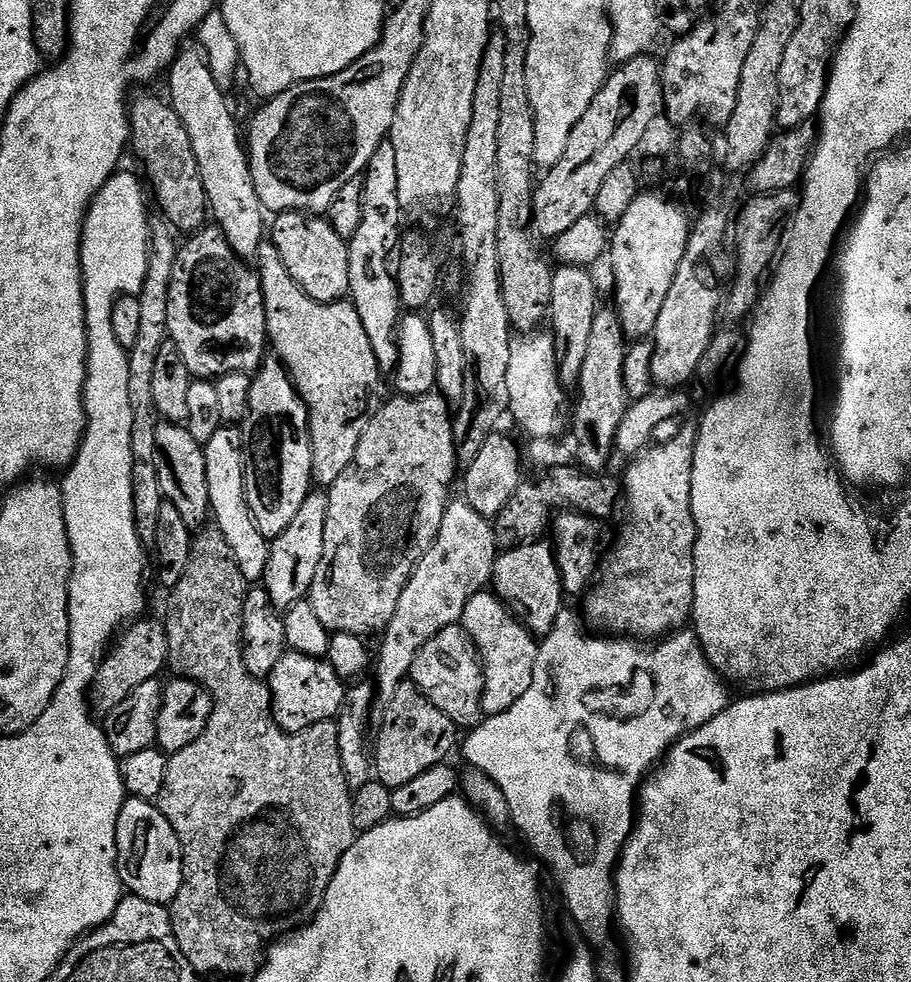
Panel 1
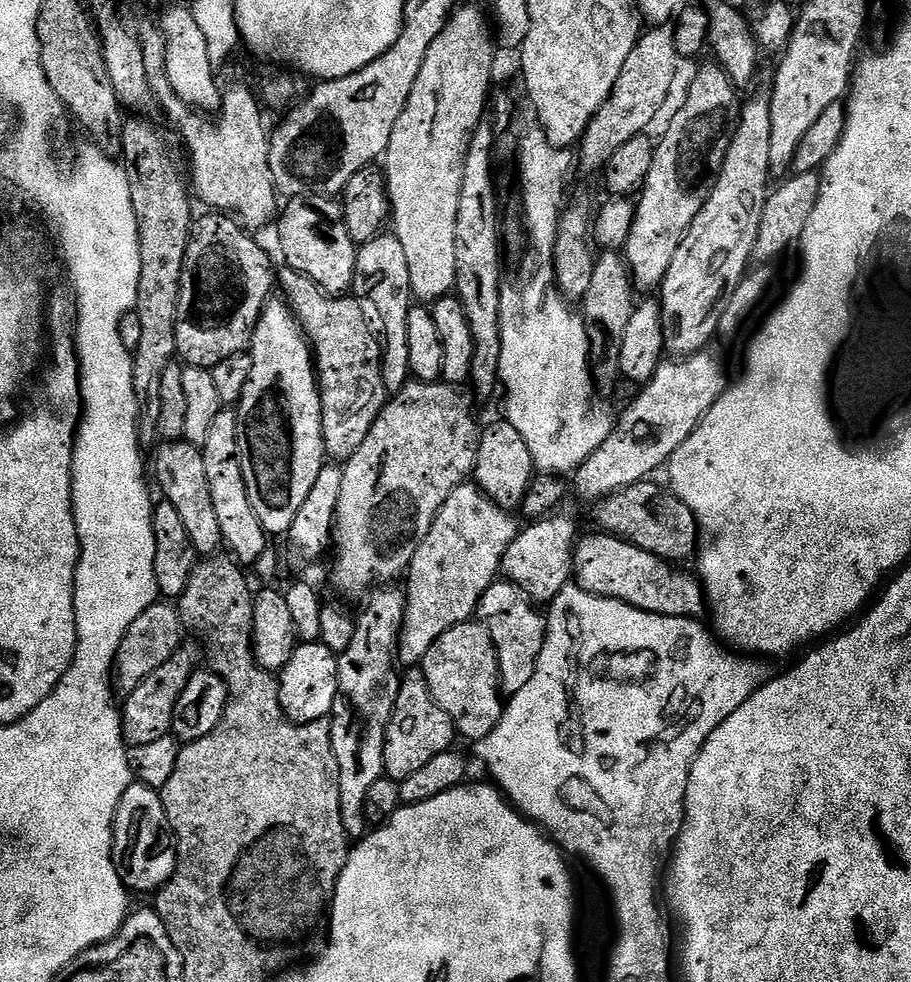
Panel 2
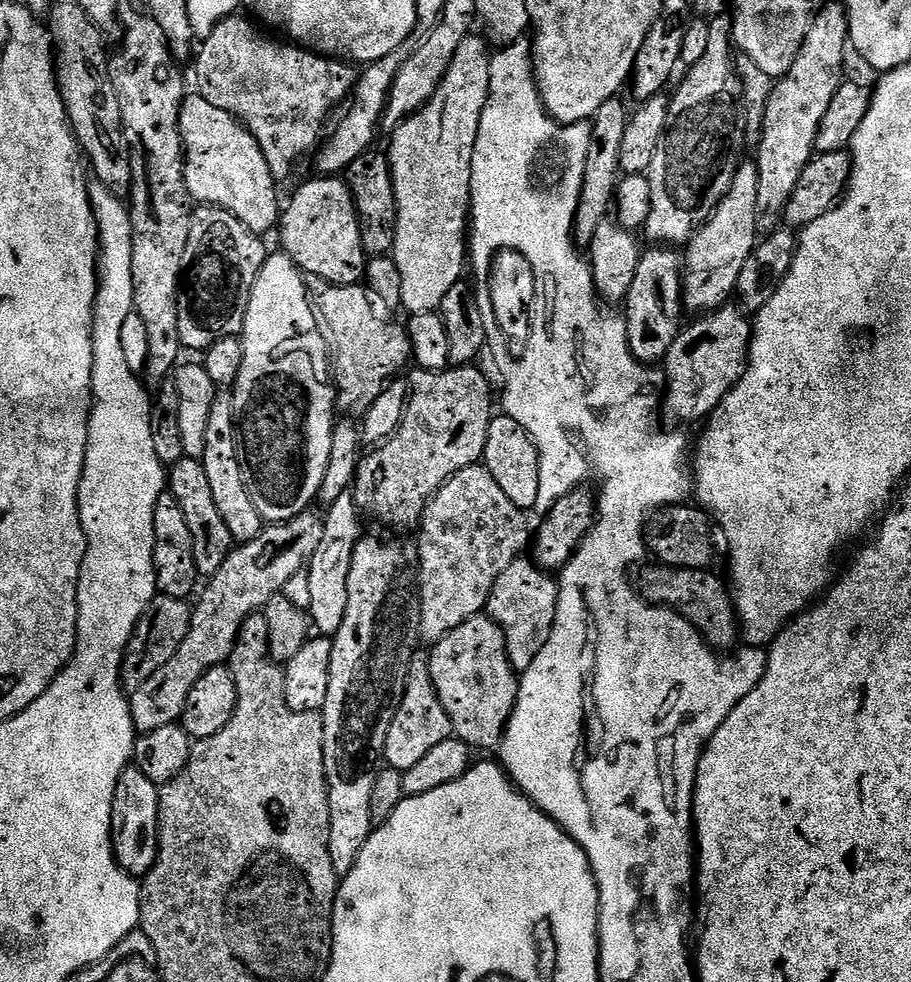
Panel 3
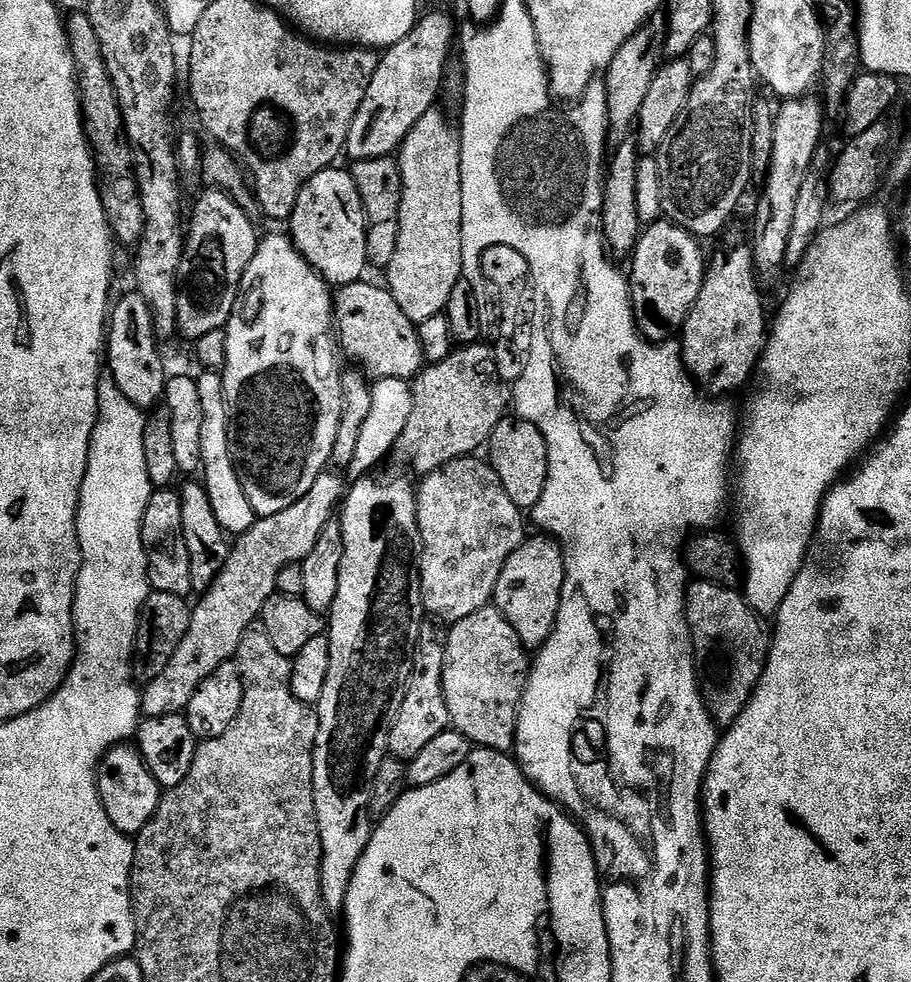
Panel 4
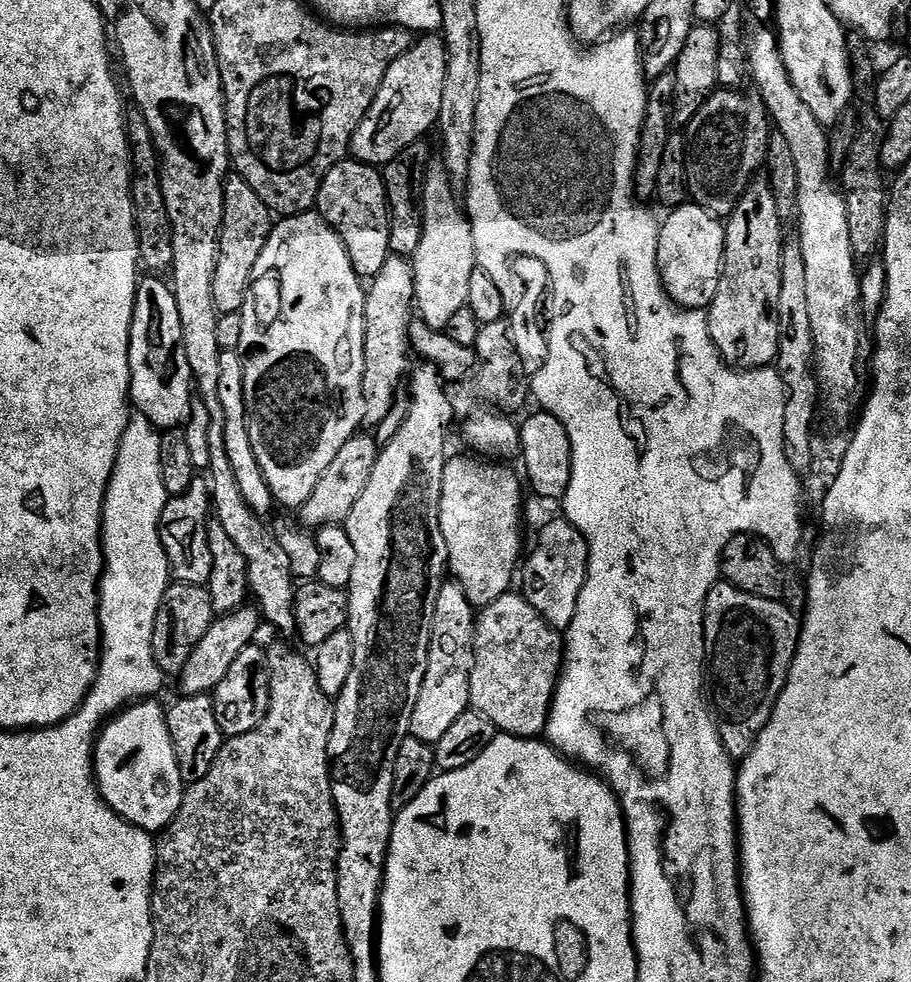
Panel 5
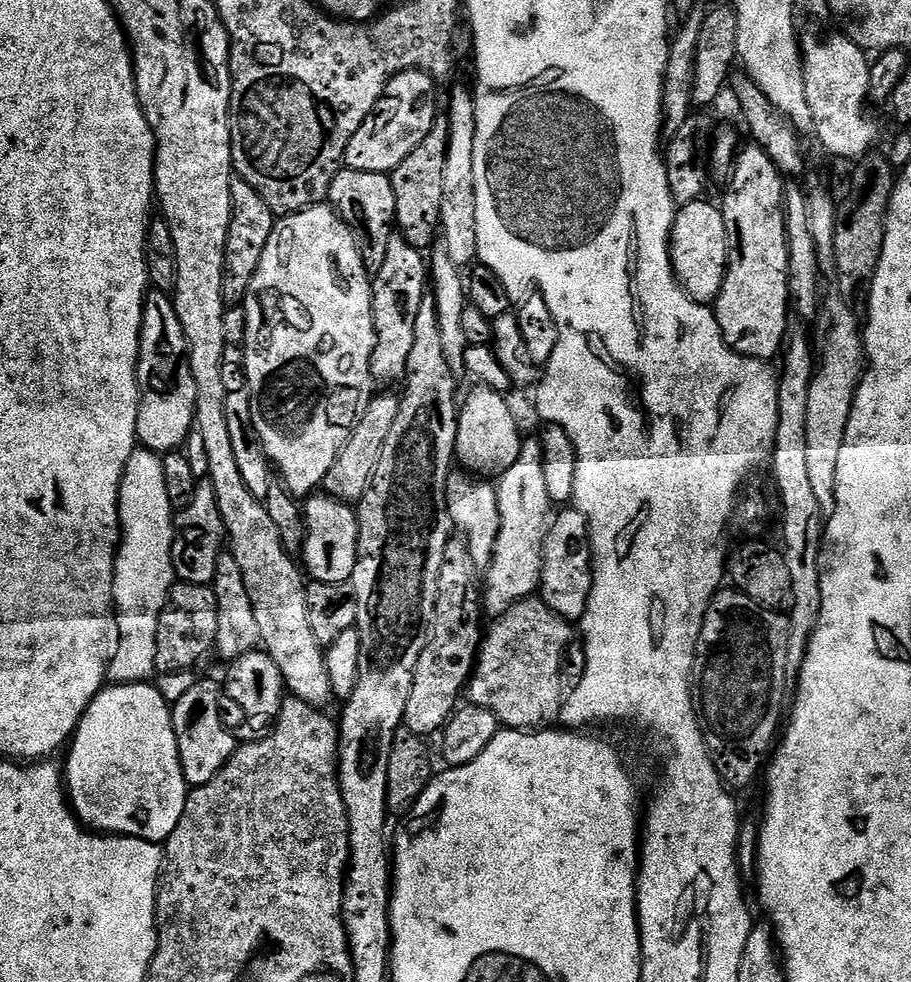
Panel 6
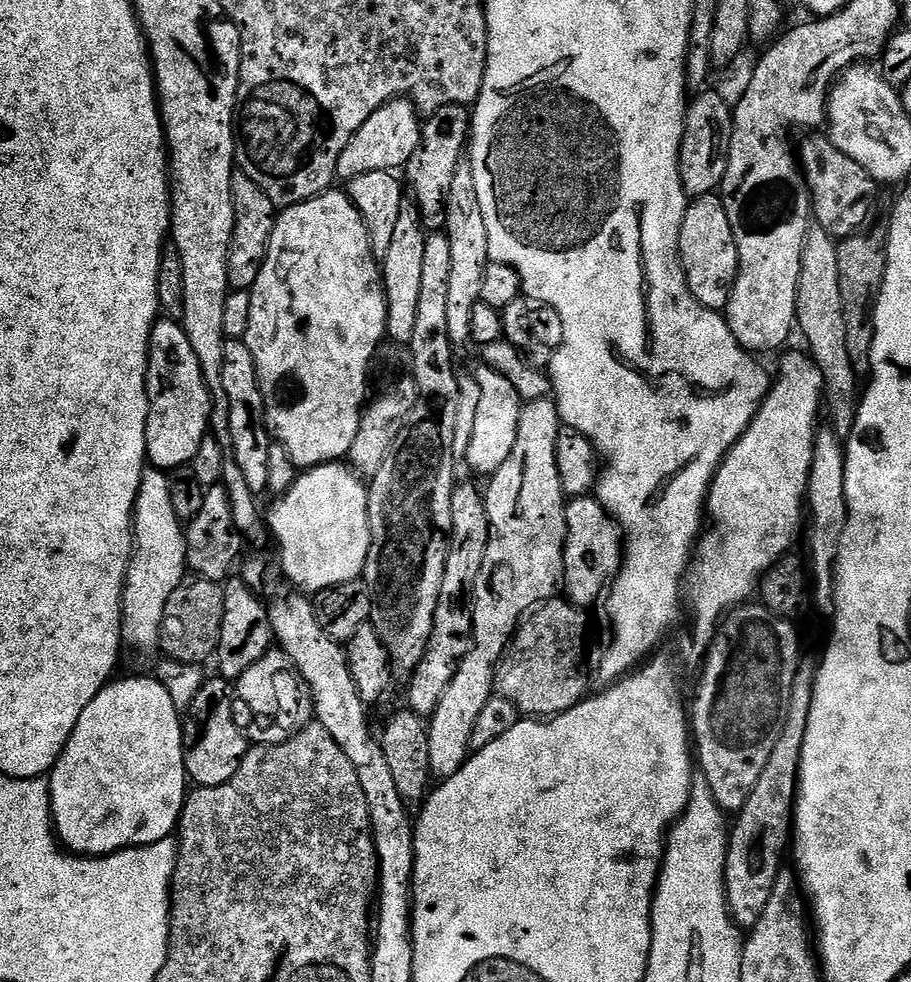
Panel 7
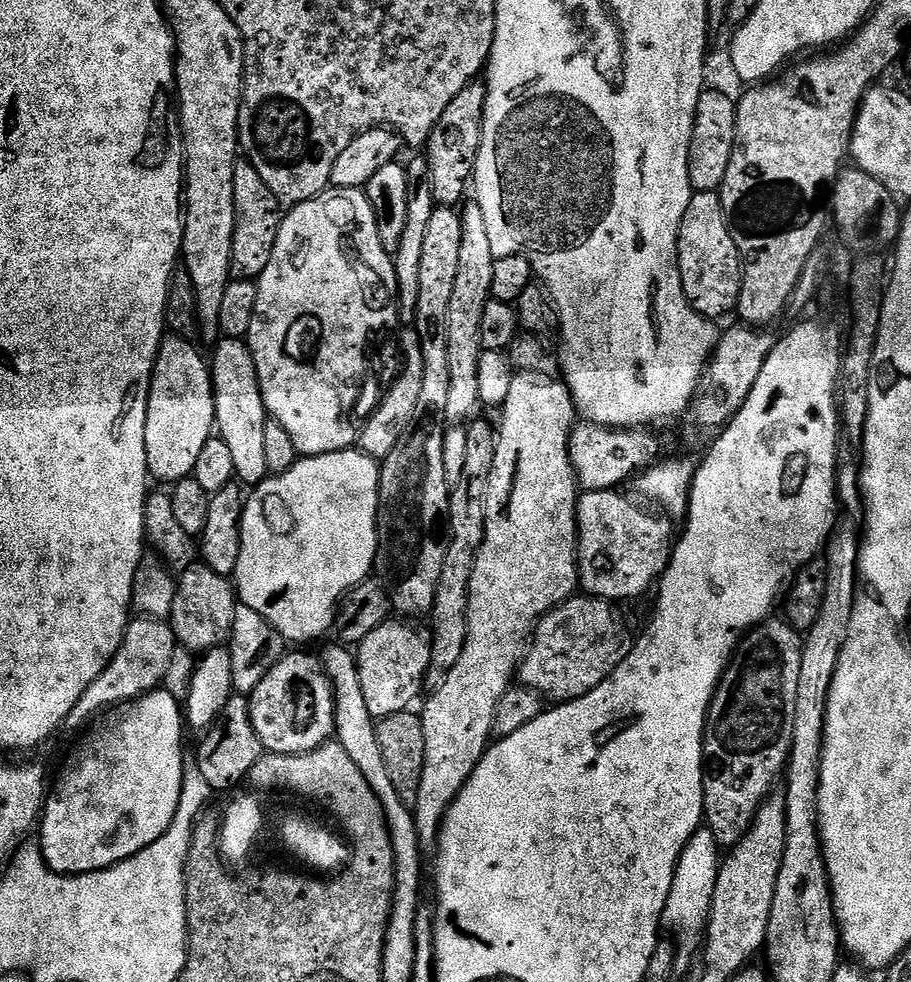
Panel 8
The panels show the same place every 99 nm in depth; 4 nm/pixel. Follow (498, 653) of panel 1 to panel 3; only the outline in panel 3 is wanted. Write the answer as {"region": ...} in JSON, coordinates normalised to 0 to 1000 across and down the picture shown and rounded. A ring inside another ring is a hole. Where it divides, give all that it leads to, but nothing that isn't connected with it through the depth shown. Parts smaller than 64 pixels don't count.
{"region":[[[569,568],[551,580],[536,610],[535,626],[553,642],[558,654],[558,669],[568,685],[573,686],[591,670],[595,658],[604,654],[610,623],[614,621],[615,595],[605,581],[598,580],[587,569]]]}

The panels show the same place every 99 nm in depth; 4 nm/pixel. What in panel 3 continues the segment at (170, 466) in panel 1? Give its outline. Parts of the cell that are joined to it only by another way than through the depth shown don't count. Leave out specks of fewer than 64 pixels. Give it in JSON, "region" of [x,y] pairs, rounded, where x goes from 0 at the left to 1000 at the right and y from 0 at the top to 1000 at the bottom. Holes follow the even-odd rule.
{"region":[[[201,466],[188,474],[182,485],[182,493],[187,498],[187,504],[195,507],[195,513],[204,523],[204,532],[213,548],[216,584],[224,589],[237,587],[239,580],[244,580],[248,568],[252,568],[257,551],[252,544],[252,536],[248,536],[248,527],[244,525],[235,509],[235,499],[231,499],[231,487],[226,487],[223,467]]]}

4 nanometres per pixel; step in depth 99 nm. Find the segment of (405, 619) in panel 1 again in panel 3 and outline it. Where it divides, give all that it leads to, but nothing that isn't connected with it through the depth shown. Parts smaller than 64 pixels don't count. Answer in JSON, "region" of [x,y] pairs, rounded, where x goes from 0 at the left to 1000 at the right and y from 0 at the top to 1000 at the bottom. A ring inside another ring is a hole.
{"region":[[[530,471],[518,473],[512,479],[498,483],[482,501],[470,510],[465,527],[459,535],[461,550],[461,652],[467,657],[480,656],[494,642],[507,637],[516,629],[528,626],[535,620],[538,609],[551,580],[560,576],[581,557],[582,538],[576,518],[570,517],[555,505],[551,495],[542,489],[542,483]]]}

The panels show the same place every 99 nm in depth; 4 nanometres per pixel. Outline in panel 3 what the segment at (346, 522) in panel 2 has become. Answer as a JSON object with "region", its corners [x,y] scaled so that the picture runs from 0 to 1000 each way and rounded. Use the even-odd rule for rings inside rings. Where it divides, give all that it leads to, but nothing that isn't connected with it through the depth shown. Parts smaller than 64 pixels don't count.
{"region":[[[493,373],[485,379],[457,377],[453,380],[452,404],[446,407],[439,435],[426,448],[409,455],[405,464],[403,461],[396,467],[389,494],[392,514],[401,522],[404,520],[430,538],[456,539],[465,527],[470,510],[482,501],[487,492],[498,483],[530,469],[542,423],[540,391],[523,373]]]}

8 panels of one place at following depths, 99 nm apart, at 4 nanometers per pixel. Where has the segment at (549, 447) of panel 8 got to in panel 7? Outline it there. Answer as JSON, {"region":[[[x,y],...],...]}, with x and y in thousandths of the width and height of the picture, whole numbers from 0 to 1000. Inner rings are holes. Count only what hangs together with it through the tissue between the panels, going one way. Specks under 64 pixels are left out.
{"region":[[[605,406],[586,407],[574,412],[569,430],[568,449],[560,466],[551,476],[538,485],[531,514],[536,520],[536,535],[540,537],[536,545],[533,568],[529,572],[529,580],[525,585],[523,599],[518,603],[518,647],[516,659],[508,672],[501,679],[494,699],[490,699],[490,707],[485,707],[485,715],[476,723],[469,734],[470,755],[472,756],[472,780],[475,791],[480,795],[493,794],[514,773],[518,762],[520,735],[525,735],[525,727],[529,727],[529,719],[542,707],[542,698],[547,692],[547,681],[558,663],[571,632],[576,630],[598,611],[611,606],[619,590],[619,553],[623,547],[621,536],[621,506],[617,499],[617,491],[613,483],[610,469],[610,451],[617,435],[617,429],[609,410]]]}

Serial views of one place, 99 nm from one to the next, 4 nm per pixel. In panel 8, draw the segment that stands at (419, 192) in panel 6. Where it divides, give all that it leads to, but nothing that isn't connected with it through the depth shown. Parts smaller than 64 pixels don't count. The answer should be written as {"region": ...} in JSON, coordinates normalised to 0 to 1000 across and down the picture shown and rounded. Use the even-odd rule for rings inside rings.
{"region":[[[535,85],[513,86],[498,100],[498,104],[490,108],[485,120],[481,120],[481,128],[476,128],[472,136],[468,148],[468,162],[472,169],[472,189],[479,207],[484,212],[501,212],[510,203],[508,200],[513,196],[515,199],[516,188],[520,183],[520,165],[525,161],[525,153],[529,145],[535,95]]]}

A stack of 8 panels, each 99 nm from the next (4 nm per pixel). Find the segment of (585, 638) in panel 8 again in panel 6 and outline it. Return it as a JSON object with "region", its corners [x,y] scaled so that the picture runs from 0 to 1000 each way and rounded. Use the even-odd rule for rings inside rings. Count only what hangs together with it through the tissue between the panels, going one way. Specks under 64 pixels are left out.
{"region":[[[581,609],[577,611],[571,611],[563,619],[557,619],[553,626],[543,628],[540,641],[532,643],[529,648],[529,655],[525,661],[525,667],[520,672],[520,683],[516,689],[516,696],[513,698],[512,705],[516,710],[518,708],[517,716],[524,721],[532,721],[538,723],[544,728],[546,734],[554,742],[558,743],[593,743],[602,737],[605,733],[609,734],[614,730],[616,721],[621,716],[621,700],[619,701],[619,663],[623,660],[623,655],[628,652],[628,640],[629,636],[625,632],[616,629],[611,623],[604,621],[604,617],[596,609]]]}

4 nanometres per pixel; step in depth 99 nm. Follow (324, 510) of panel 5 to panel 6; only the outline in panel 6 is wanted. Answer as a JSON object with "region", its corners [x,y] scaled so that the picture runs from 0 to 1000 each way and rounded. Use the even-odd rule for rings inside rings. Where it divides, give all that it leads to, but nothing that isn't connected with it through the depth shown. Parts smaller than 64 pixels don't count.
{"region":[[[430,399],[409,402],[402,412],[402,420],[397,422],[382,445],[380,454],[367,466],[367,475],[362,475],[362,483],[358,483],[353,494],[355,500],[366,509],[393,511],[402,503],[408,493],[408,484],[413,482],[415,470],[419,466],[419,454],[424,454],[424,446],[428,446],[428,438],[432,429],[437,427],[440,404]]]}

